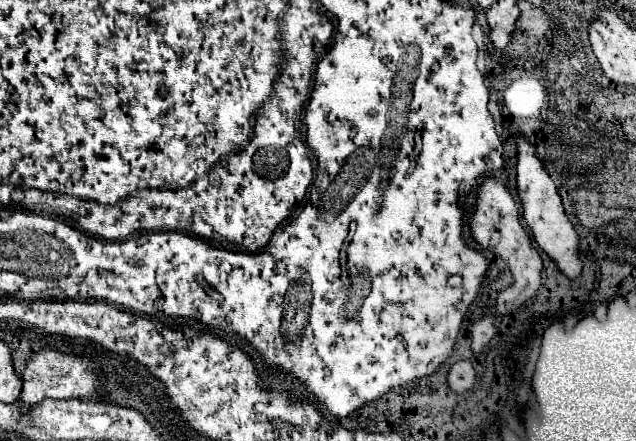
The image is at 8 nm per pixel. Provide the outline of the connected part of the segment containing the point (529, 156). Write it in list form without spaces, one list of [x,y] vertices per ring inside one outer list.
[[[518,136],[516,148],[518,148],[518,152],[516,152],[516,158],[518,158],[518,196],[522,200],[524,218],[532,230],[532,236],[538,242],[538,246],[558,264],[558,268],[564,276],[576,278],[576,276],[580,276],[580,270],[582,270],[582,262],[578,258],[578,234],[564,212],[562,198],[556,190],[556,184],[552,182],[552,178],[544,170],[544,164],[538,158],[538,152],[530,142],[526,142],[522,136]]]

